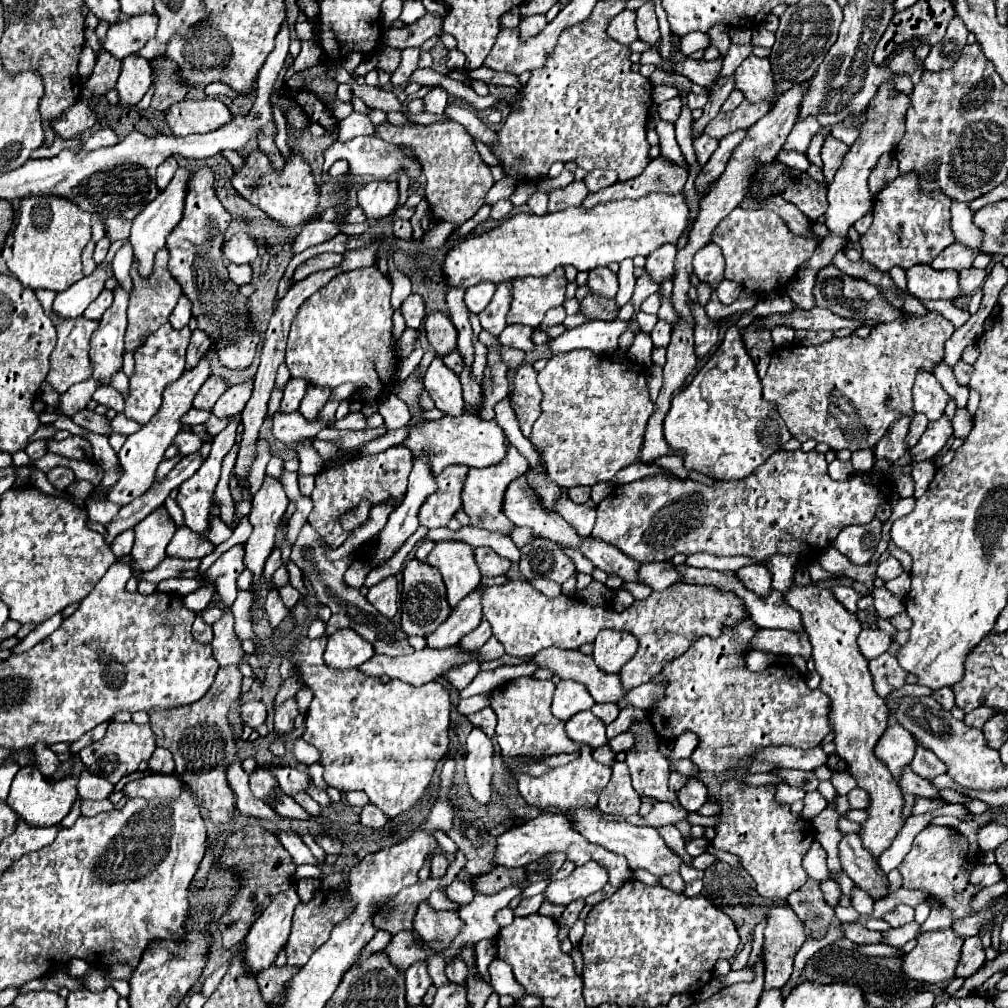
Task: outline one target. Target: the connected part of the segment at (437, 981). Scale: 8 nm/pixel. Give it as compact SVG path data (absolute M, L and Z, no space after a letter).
M438 954L430 955L426 959L426 965L435 986L440 987L450 983L445 975L446 963Z

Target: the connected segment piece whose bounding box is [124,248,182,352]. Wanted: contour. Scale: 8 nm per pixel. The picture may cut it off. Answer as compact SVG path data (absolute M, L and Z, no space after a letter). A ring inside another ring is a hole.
M162 248L156 254L154 270L152 270L150 278L142 278L136 272L136 258L132 262L132 268L130 268L132 292L130 292L130 304L128 304L128 330L126 330L126 348L124 348L124 352L136 352L154 330L158 330L162 324L166 324L170 312L174 310L174 306L178 302L178 298L182 296L182 290L180 290L178 282L170 276L166 264L168 264L168 250L166 248Z

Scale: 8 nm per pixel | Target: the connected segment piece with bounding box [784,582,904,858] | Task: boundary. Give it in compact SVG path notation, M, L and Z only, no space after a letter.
M812 582L806 586L792 584L788 592L784 592L784 598L786 602L790 602L790 606L794 606L794 610L802 614L802 626L806 626L806 634L814 648L812 658L816 662L816 672L822 676L820 690L832 700L830 724L836 732L836 754L844 758L848 772L856 778L858 786L870 794L870 806L866 808L868 820L862 824L860 838L866 850L874 854L874 858L878 858L878 854L892 844L898 830L904 826L904 820L900 816L904 796L892 774L874 756L874 746L888 726L890 710L886 702L874 692L868 660L860 654L856 644L862 624L858 622L856 614L848 612L834 598L830 588L820 588Z

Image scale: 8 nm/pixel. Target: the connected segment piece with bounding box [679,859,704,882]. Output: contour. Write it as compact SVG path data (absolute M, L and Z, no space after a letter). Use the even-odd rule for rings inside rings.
M680 859L680 870L679 873L685 882L692 882L695 880L702 880L704 877L704 870L696 870L688 867L682 859Z

